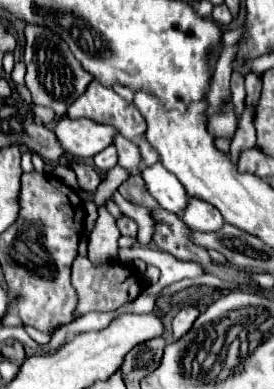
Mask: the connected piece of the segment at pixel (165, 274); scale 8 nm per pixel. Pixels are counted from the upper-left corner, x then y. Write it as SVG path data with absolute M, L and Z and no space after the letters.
M133 244L131 248L121 248L119 258L121 260L143 260L145 264L157 266L161 270L161 278L155 284L153 292L161 292L169 284L175 284L175 282L185 280L185 278L197 278L197 276L203 274L203 268L199 264L181 262L167 252L153 250L153 248L143 248L141 244Z

